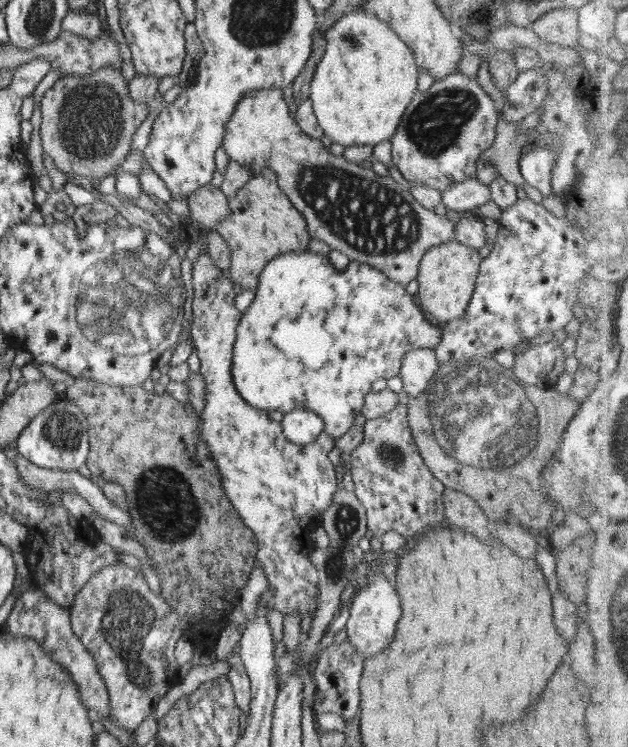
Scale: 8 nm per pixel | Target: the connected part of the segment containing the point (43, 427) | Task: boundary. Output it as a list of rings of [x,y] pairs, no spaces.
[[[50,404],[22,430],[18,454],[40,468],[78,471],[87,462],[89,453],[89,423],[86,415],[74,404]]]

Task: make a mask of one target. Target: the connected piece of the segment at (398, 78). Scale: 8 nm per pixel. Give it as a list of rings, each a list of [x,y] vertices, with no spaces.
[[[368,10],[348,12],[326,32],[325,39],[324,56],[309,86],[309,99],[323,132],[345,147],[390,140],[417,88],[419,68],[412,50]]]

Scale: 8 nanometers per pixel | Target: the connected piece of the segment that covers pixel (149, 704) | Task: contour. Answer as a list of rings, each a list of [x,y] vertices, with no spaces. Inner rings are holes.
[[[122,563],[110,564],[90,576],[90,580],[86,580],[85,586],[78,592],[69,613],[72,630],[86,651],[94,656],[98,674],[106,684],[112,722],[119,729],[134,731],[143,720],[152,715],[166,693],[181,682],[178,674],[180,666],[177,665],[174,650],[176,642],[186,631],[178,614],[170,608],[170,603],[161,594],[150,589],[142,572]]]

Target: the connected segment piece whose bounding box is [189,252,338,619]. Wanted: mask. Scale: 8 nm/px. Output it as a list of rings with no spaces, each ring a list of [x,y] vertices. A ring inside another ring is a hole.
[[[200,252],[198,258],[194,263],[192,263],[192,284],[194,290],[194,298],[192,303],[193,310],[193,321],[189,326],[190,335],[192,336],[192,344],[196,347],[198,352],[198,359],[200,359],[200,373],[204,377],[204,382],[206,383],[206,405],[199,414],[199,440],[203,441],[203,444],[208,447],[209,458],[216,460],[216,466],[220,470],[220,478],[222,478],[222,486],[225,490],[226,497],[230,500],[230,503],[236,508],[237,512],[244,519],[247,527],[253,532],[255,536],[256,546],[258,546],[258,551],[256,551],[256,563],[262,566],[262,572],[266,574],[268,578],[268,584],[270,588],[274,588],[274,595],[272,596],[272,602],[274,602],[275,610],[282,612],[284,617],[290,616],[290,614],[298,614],[300,618],[314,618],[316,610],[318,610],[318,573],[316,570],[316,565],[312,563],[310,556],[315,552],[316,547],[314,541],[311,539],[312,532],[321,526],[322,515],[328,509],[328,506],[332,504],[334,494],[338,491],[336,485],[336,471],[334,470],[334,465],[328,459],[328,452],[335,447],[335,440],[332,439],[326,432],[322,432],[317,440],[314,440],[313,444],[306,444],[306,447],[301,445],[296,445],[290,443],[283,434],[283,429],[281,422],[275,422],[270,418],[269,413],[262,410],[257,410],[248,405],[236,391],[233,386],[232,374],[231,374],[231,359],[234,354],[234,341],[236,341],[236,329],[238,328],[238,323],[242,318],[242,313],[236,308],[234,304],[234,299],[236,294],[234,294],[234,285],[231,281],[231,276],[228,270],[219,269],[214,260],[209,256],[209,252]]]

